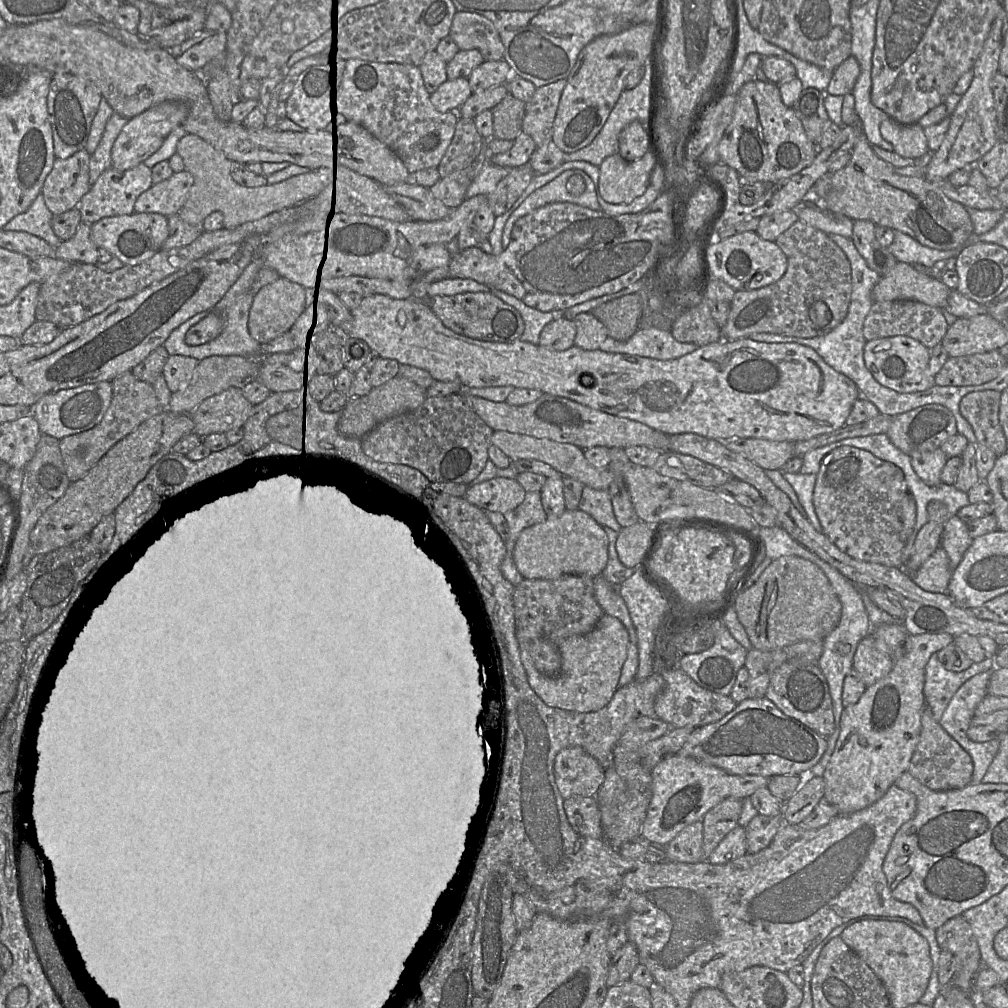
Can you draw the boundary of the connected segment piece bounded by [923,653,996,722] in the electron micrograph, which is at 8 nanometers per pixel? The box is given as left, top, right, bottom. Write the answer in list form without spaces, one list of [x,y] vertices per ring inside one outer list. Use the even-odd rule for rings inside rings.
[[[933,653],[925,667],[923,688],[926,706],[931,710],[933,718],[939,722],[958,689],[973,676],[994,666],[994,656],[986,656],[983,661],[973,662],[962,672],[952,672],[946,670],[940,663],[937,653]]]

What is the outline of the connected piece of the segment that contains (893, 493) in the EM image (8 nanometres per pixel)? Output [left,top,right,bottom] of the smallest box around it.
[813,446,908,568]

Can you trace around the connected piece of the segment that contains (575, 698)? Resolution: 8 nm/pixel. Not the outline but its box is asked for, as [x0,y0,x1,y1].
[518,614,629,713]

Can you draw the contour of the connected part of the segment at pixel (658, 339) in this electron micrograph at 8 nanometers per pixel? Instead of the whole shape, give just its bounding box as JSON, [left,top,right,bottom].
[600,327,699,360]

